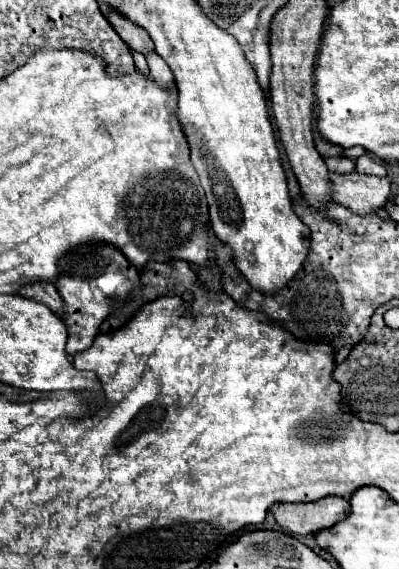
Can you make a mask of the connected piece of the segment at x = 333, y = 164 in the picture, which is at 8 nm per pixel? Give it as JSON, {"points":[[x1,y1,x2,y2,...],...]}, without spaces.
{"points":[[329,157,329,161,325,161,325,163,327,163,329,171,337,173,337,175,347,175,347,173,355,171,355,161,347,159,347,157]]}

